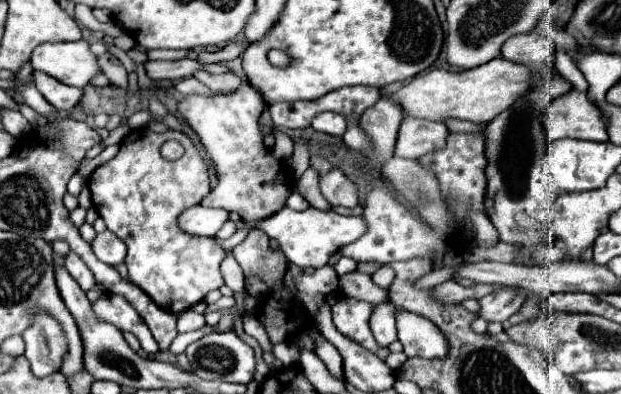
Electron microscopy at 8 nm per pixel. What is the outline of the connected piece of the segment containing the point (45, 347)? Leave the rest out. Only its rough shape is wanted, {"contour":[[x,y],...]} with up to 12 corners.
{"contour":[[33,313],[23,333],[35,377],[61,369],[65,337],[53,317]]}

